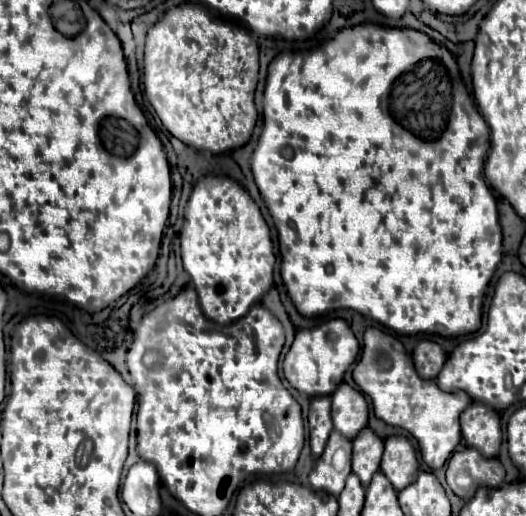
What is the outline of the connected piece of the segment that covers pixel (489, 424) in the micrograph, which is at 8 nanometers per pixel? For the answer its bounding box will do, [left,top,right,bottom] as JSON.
[460,402,502,458]

